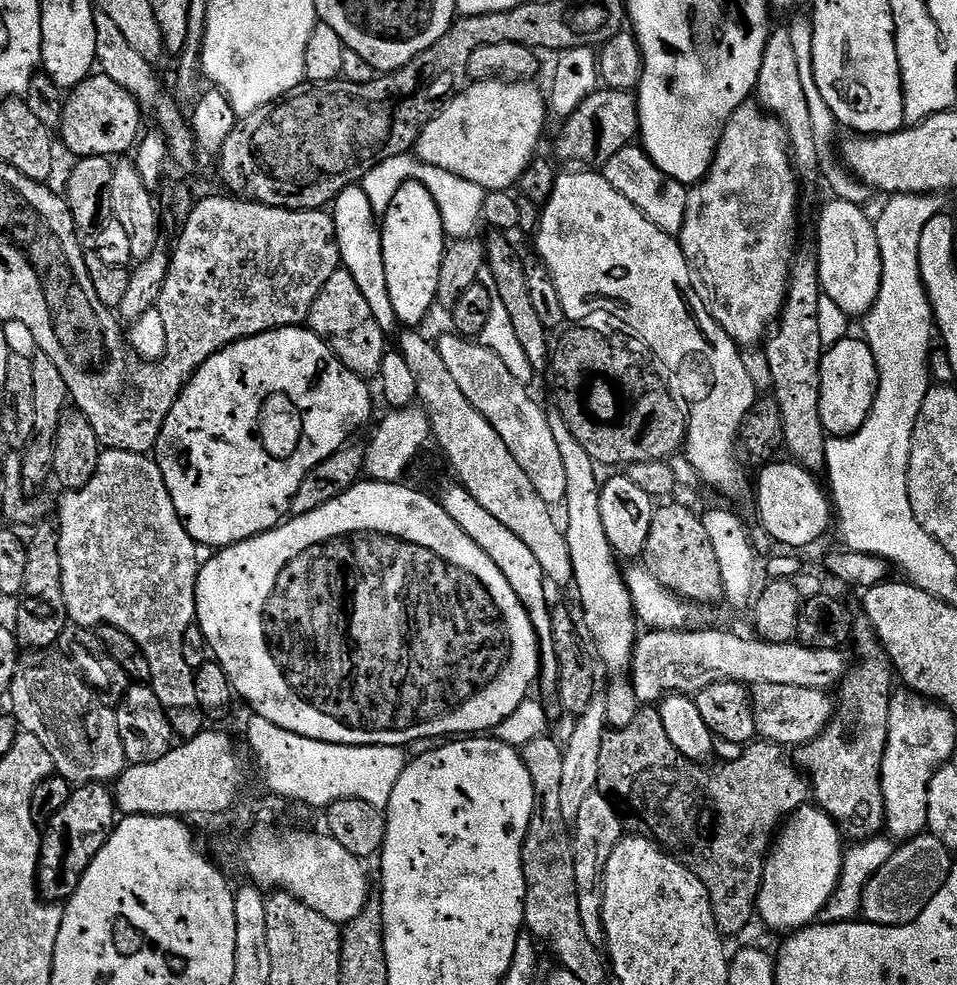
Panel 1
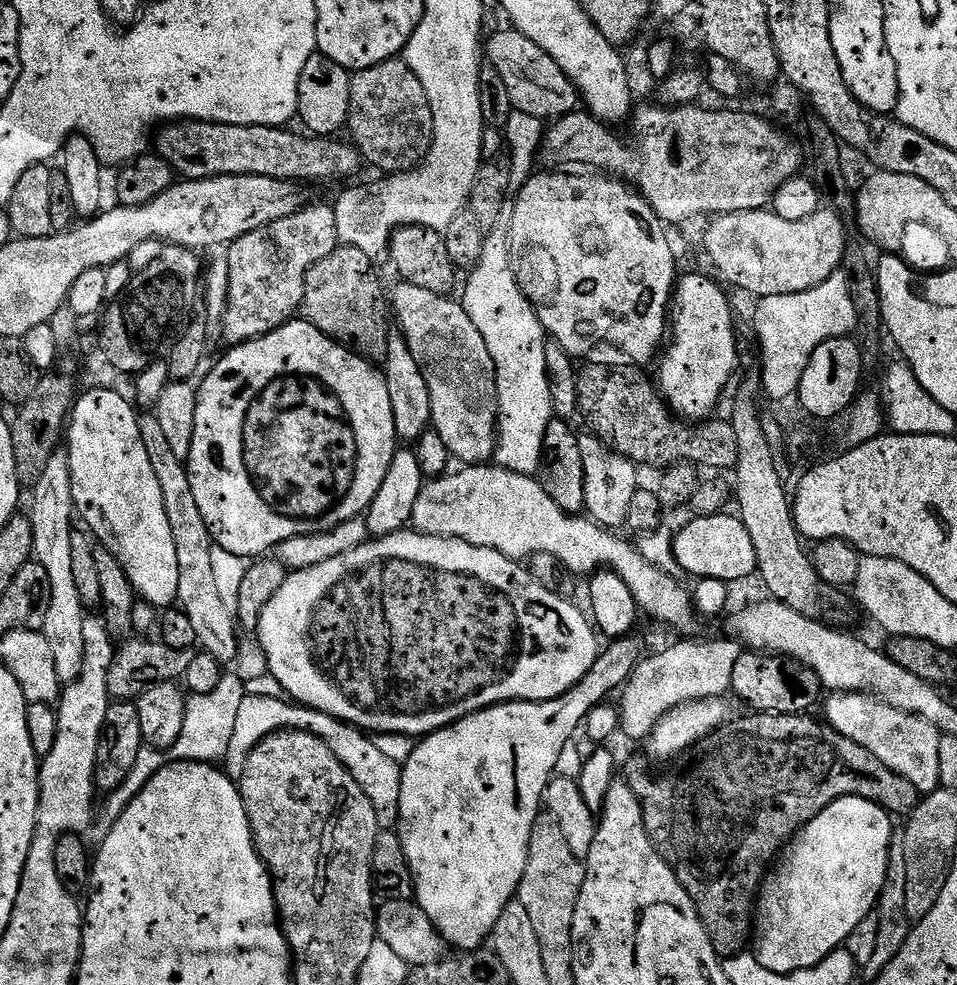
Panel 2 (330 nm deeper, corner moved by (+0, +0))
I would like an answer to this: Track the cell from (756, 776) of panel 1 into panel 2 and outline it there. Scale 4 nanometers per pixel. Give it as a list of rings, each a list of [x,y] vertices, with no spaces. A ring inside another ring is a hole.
[[[775,714],[744,715],[748,716],[742,717],[741,720],[739,718],[733,719],[725,724],[723,728],[716,729],[712,735],[701,740],[691,753],[691,756],[693,755],[692,761],[689,762],[688,769],[685,772],[672,772],[669,776],[660,776],[655,780],[648,773],[649,761],[641,758],[641,760],[630,761],[628,773],[626,773],[628,785],[631,786],[634,794],[640,799],[640,805],[644,811],[646,834],[650,838],[650,842],[656,847],[656,853],[674,870],[674,874],[678,878],[678,882],[686,890],[686,894],[690,894],[690,898],[698,910],[698,918],[702,922],[702,926],[706,930],[717,956],[721,958],[739,956],[741,952],[749,947],[750,937],[754,932],[754,909],[760,886],[764,882],[766,873],[773,867],[774,861],[779,857],[788,841],[801,828],[805,828],[819,812],[826,810],[826,806],[830,806],[835,800],[841,800],[844,796],[857,796],[858,798],[874,801],[879,808],[884,808],[893,817],[899,818],[901,816],[901,818],[907,818],[912,815],[912,811],[918,807],[922,799],[922,794],[918,790],[914,790],[914,786],[910,786],[910,782],[906,782],[906,778],[894,774],[894,770],[890,770],[890,766],[882,766],[882,762],[878,762],[878,758],[874,758],[874,754],[870,754],[870,750],[858,746],[858,742],[850,742],[850,738],[838,734],[838,730],[834,730],[826,722],[821,722],[819,719],[817,719],[818,721],[811,720],[813,717],[808,714],[798,716],[778,716]]]

